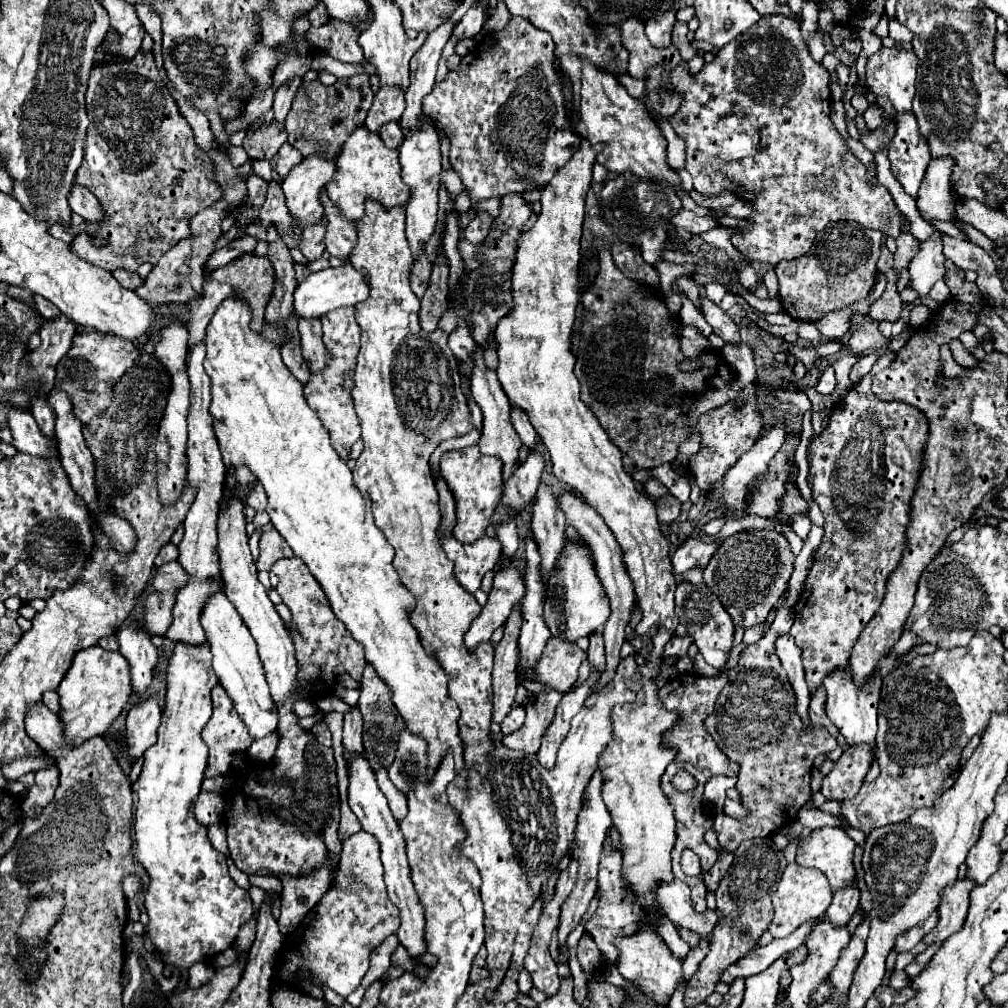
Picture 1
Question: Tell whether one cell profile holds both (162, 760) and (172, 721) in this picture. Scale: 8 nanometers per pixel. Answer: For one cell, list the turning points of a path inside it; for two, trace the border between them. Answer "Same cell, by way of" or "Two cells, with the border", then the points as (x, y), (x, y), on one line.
Same cell, by way of (171, 755)

